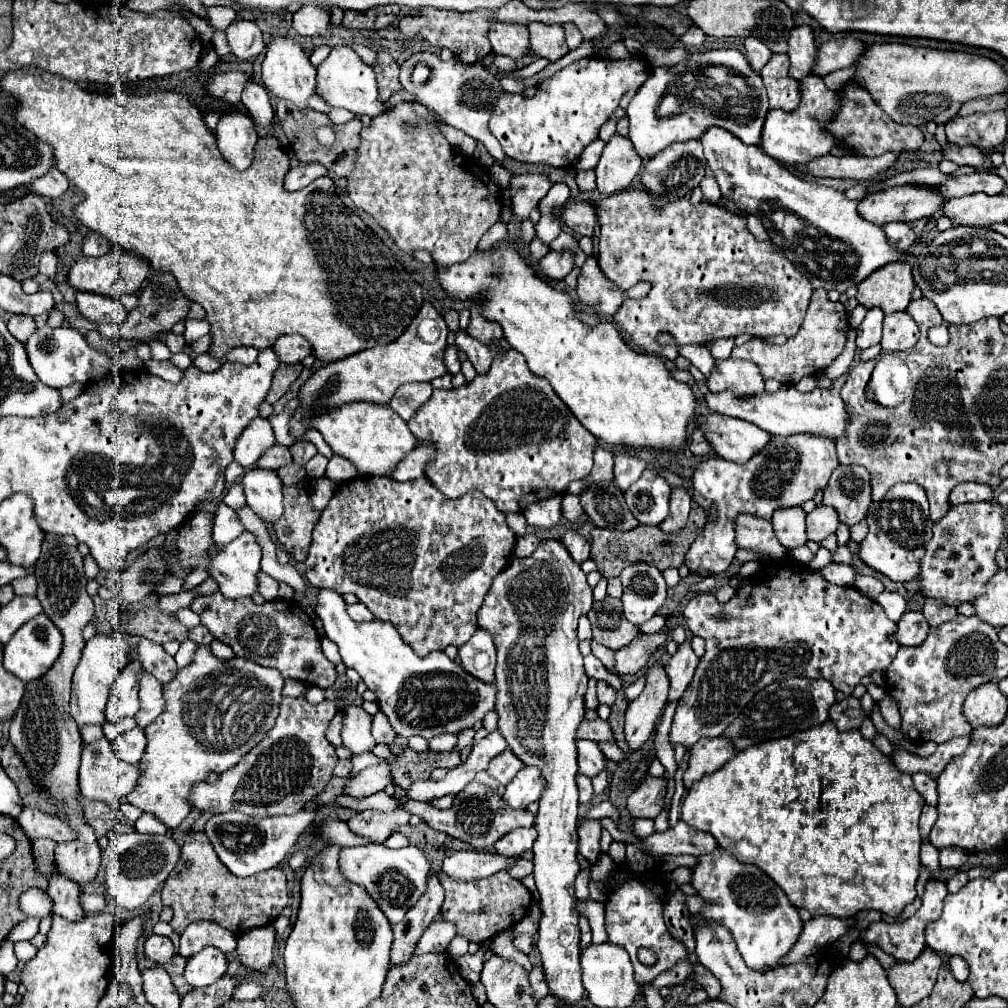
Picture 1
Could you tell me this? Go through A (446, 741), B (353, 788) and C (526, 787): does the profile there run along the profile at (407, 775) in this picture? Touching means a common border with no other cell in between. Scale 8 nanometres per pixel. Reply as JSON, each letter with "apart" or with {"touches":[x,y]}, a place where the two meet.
{"A":{"touches":[440,751]},"B":{"touches":[389,772]},"C":"apart"}

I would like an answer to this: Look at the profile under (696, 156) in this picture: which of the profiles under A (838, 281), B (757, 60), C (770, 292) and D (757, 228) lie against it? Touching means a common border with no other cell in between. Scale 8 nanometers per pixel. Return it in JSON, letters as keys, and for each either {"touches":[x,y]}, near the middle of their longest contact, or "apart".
{"A":{"touches":[703,155]},"B":"apart","C":{"touches":[673,201]},"D":"apart"}

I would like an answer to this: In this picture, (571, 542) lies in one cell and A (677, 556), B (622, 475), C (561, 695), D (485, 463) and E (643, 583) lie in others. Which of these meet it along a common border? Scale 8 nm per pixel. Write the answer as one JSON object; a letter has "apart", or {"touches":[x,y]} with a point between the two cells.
{"A":{"touches":[590,548]},"B":"apart","C":{"touches":[569,553]},"D":"apart","E":"apart"}

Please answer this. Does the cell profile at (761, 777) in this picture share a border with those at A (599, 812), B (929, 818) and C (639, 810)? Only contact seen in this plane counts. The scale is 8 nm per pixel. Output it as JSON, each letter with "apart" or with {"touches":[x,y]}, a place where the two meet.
{"A":"apart","B":{"touches":[919,821]},"C":"apart"}

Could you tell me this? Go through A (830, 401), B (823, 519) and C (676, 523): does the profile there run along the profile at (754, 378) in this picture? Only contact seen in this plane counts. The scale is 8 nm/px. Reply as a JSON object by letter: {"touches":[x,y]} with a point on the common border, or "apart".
{"A":{"touches":[736,392]},"B":"apart","C":"apart"}

